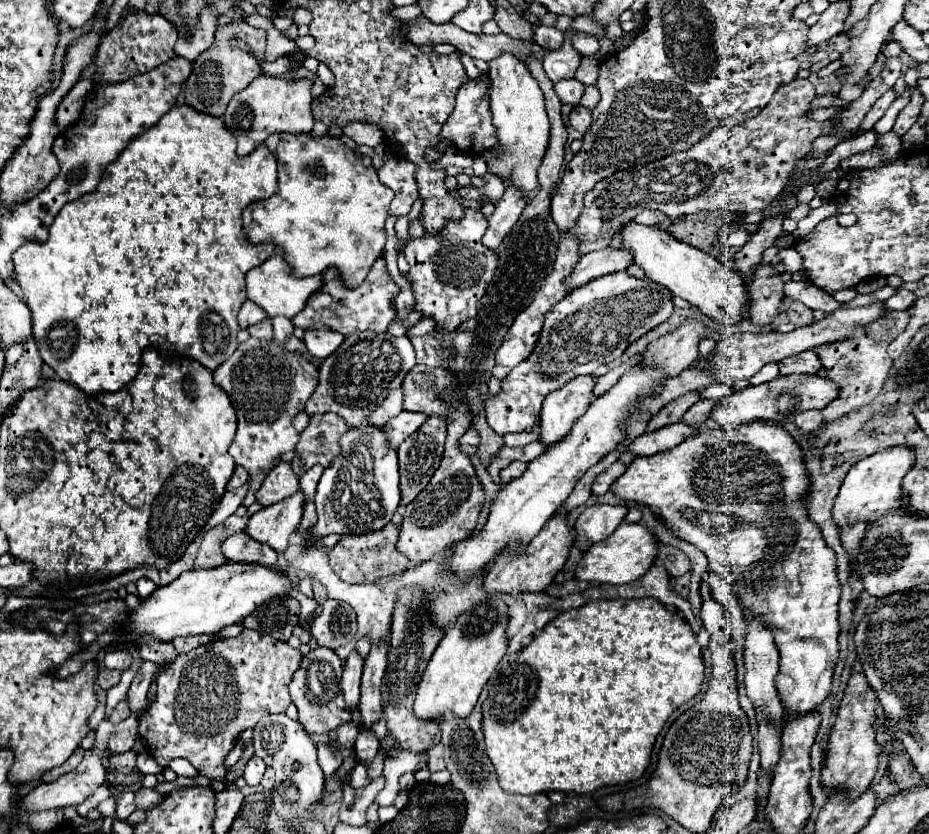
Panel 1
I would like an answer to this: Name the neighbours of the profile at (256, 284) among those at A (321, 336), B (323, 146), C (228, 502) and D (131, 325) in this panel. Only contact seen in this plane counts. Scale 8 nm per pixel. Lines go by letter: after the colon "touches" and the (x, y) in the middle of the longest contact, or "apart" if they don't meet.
A: apart
B: touches (288, 267)
C: apart
D: touches (250, 269)

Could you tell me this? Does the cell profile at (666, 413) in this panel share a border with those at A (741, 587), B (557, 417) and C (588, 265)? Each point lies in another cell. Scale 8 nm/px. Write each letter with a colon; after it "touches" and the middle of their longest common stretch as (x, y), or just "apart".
A: touches (687, 409)
B: apart
C: apart

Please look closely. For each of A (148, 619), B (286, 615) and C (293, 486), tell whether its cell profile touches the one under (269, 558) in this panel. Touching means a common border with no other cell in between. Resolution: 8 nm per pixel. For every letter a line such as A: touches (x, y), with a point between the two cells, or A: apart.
A: touches (251, 562)
B: apart
C: apart

